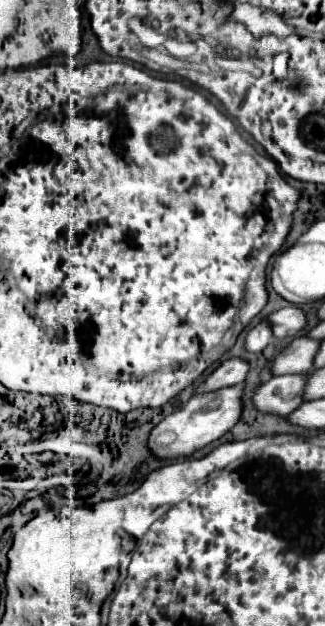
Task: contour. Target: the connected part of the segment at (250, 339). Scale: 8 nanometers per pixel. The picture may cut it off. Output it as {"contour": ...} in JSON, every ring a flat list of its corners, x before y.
{"contour":[[263,320,263,322,257,324,255,328,251,328,251,330,247,332,247,338,245,338,245,350,251,352,251,354,263,352,265,346,269,344,271,336,273,336,269,330,271,330,271,326,269,326,267,320]]}

